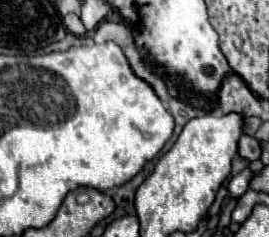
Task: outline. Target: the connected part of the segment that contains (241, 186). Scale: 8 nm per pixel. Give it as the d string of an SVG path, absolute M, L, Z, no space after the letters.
M244 170L244 172L240 172L238 176L234 176L234 178L230 180L228 192L230 192L230 196L232 196L234 200L238 200L238 198L248 190L250 178L252 178L252 172L250 172L250 170Z

